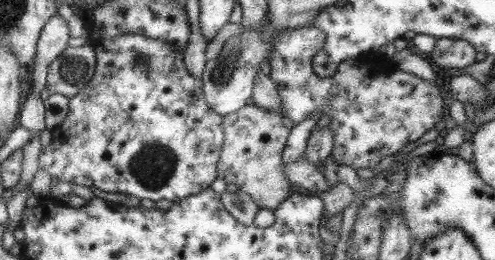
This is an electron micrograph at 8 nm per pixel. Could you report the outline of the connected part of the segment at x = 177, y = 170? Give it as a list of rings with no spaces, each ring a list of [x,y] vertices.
[[[126,33],[117,37],[92,43],[95,67],[92,78],[86,86],[74,96],[68,97],[68,110],[66,119],[59,125],[51,129],[50,143],[41,148],[36,155],[35,170],[46,172],[50,178],[57,182],[68,182],[78,184],[78,186],[88,186],[88,188],[98,188],[102,192],[120,192],[136,196],[139,200],[170,200],[177,201],[183,198],[198,194],[204,189],[208,189],[214,178],[217,177],[216,161],[221,153],[223,141],[223,130],[221,120],[208,105],[203,97],[201,79],[194,78],[184,66],[183,51],[177,51],[172,45],[160,39],[145,37],[142,33]]]

